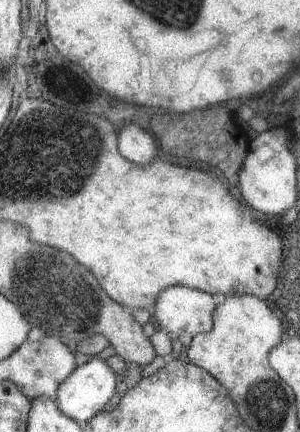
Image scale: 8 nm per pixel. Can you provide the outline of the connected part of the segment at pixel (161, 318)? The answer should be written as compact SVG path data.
M168 287L157 295L152 307L153 321L178 336L188 331L192 337L213 329L213 315L224 297L188 287Z

